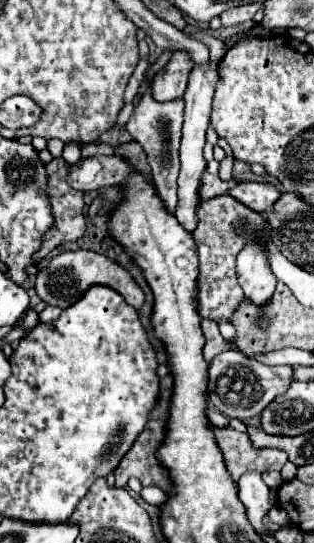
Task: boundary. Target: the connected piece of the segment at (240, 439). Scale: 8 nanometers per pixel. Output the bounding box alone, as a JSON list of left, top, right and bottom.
[213,428,288,480]

